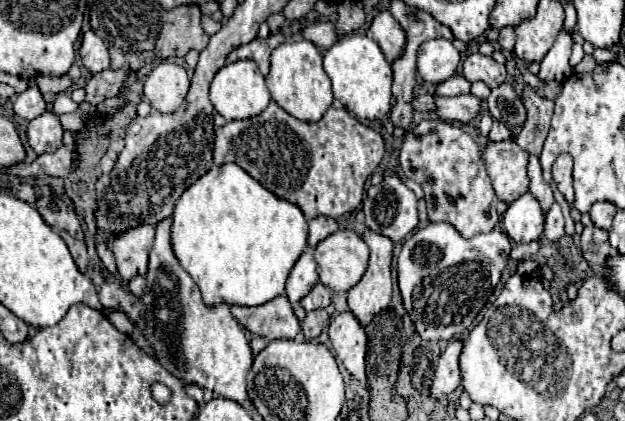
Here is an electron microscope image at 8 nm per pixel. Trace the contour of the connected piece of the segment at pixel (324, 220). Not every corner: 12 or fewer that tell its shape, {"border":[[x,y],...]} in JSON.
{"border":[[316,216],[308,222],[308,246],[316,248],[338,230],[334,218]]}

